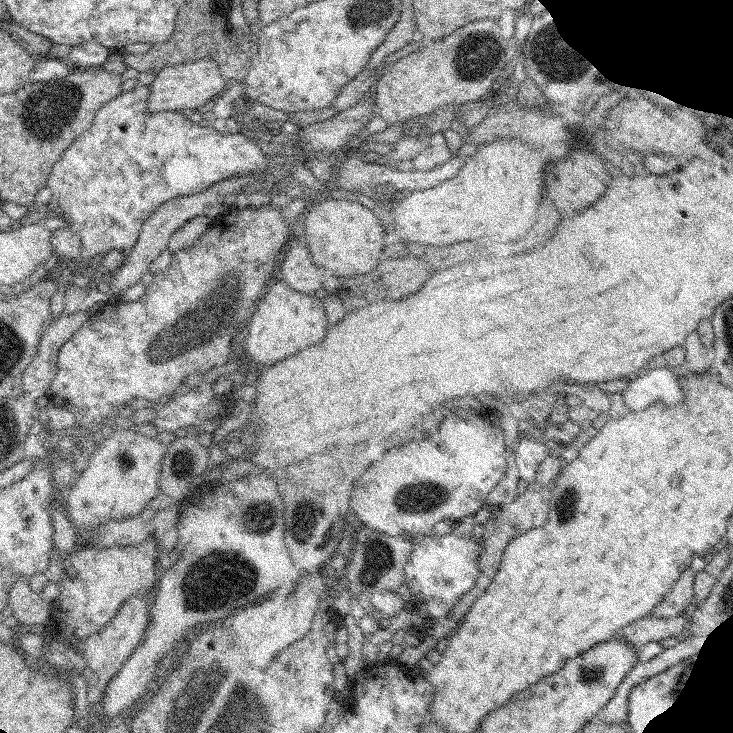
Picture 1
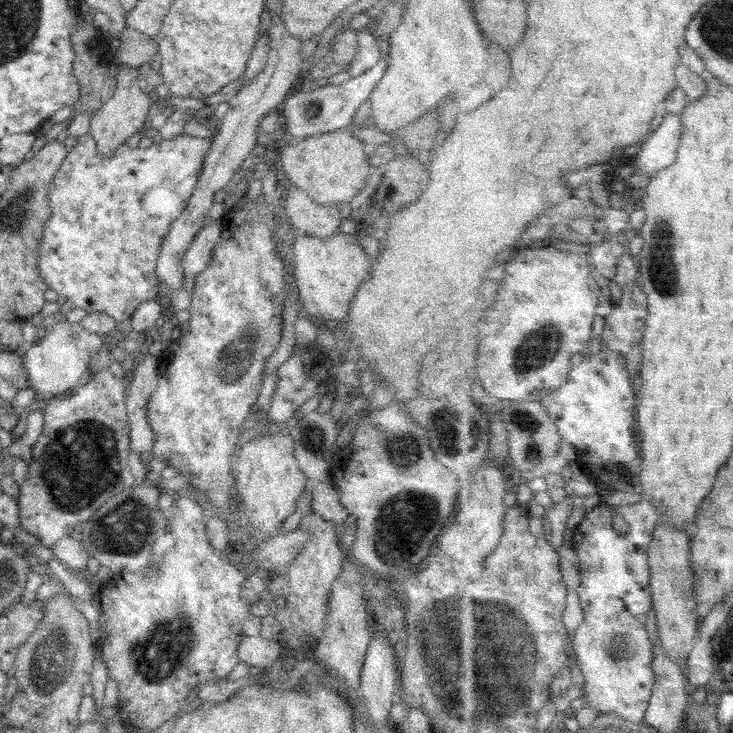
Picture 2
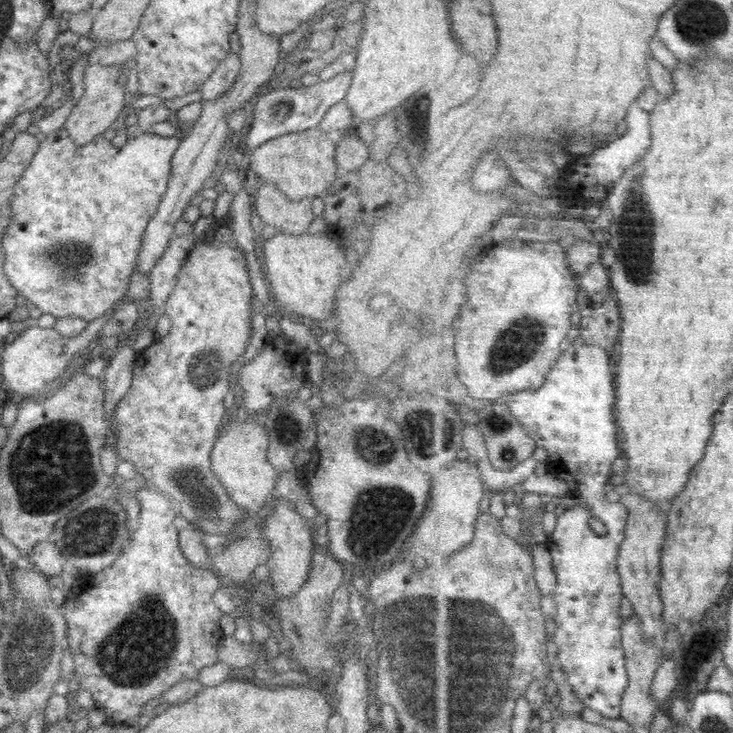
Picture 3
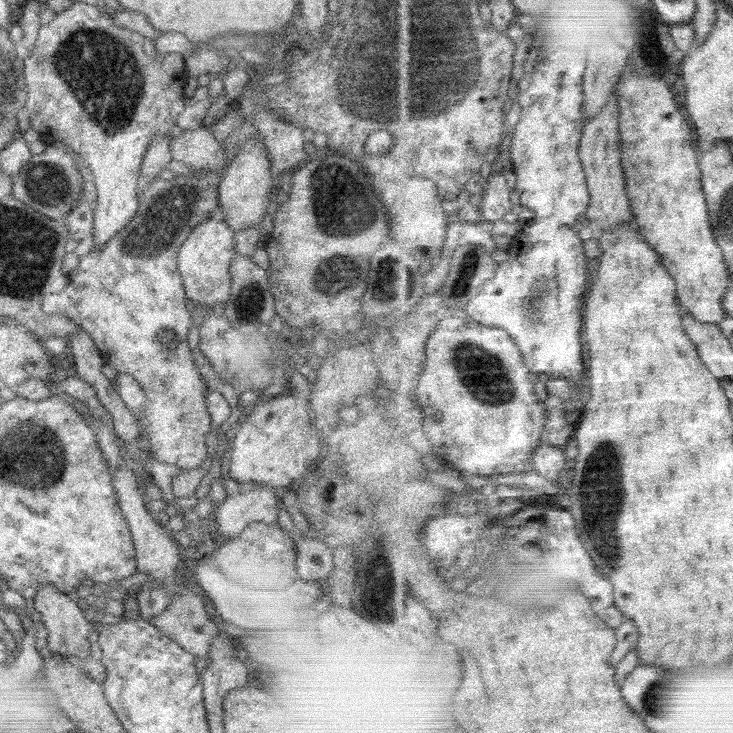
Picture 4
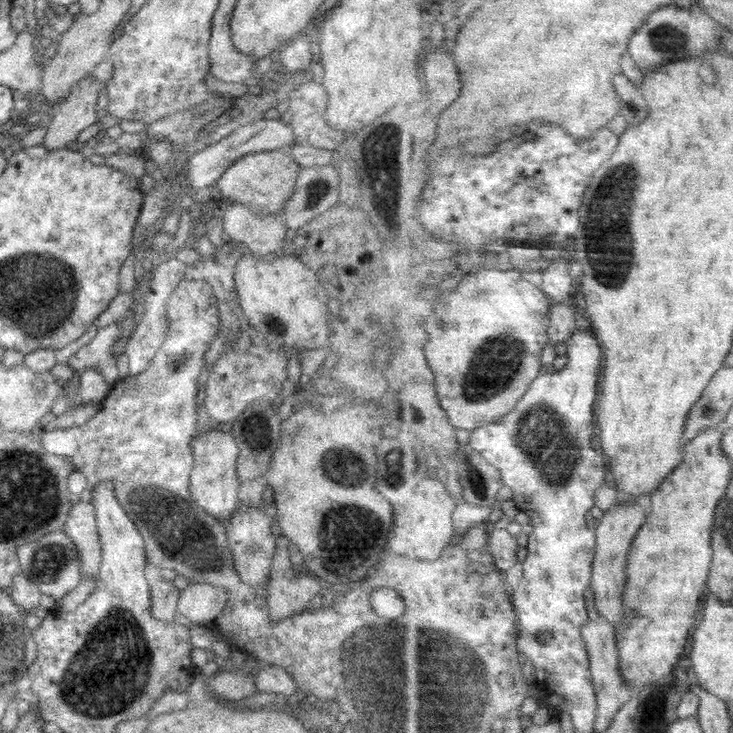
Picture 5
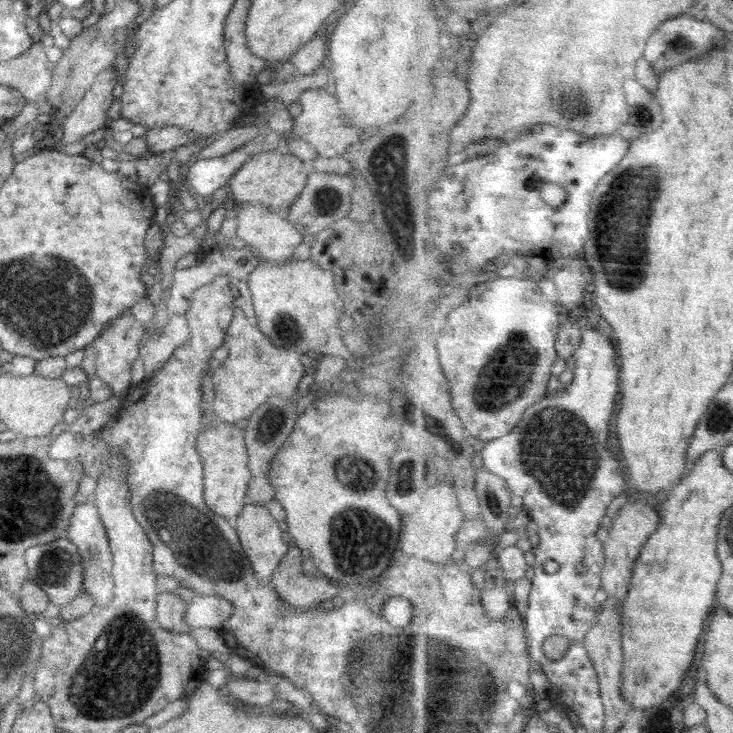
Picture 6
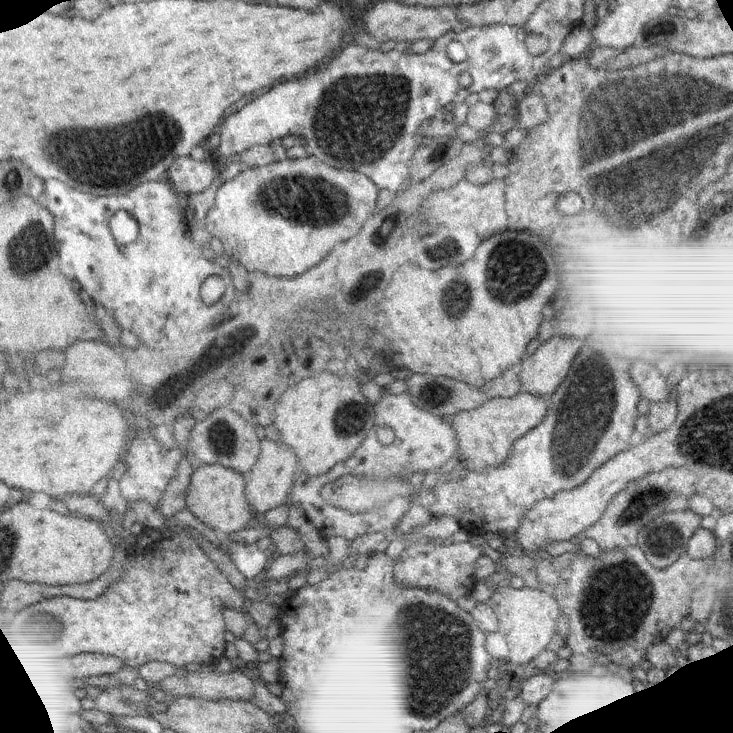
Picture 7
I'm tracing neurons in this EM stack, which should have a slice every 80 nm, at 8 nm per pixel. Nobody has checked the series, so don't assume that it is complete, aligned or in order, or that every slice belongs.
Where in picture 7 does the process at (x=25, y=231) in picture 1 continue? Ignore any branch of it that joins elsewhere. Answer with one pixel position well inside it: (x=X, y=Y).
(x=527, y=617)

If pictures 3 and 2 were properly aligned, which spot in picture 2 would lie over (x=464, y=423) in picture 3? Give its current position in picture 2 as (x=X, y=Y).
(x=491, y=423)

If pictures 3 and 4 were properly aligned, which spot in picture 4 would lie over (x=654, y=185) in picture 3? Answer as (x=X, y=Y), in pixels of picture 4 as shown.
(x=619, y=530)

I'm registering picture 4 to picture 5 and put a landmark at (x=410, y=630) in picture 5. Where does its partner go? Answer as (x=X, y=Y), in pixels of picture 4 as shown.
(x=402, y=114)

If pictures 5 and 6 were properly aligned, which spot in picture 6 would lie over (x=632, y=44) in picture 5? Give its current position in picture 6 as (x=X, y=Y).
(x=647, y=54)

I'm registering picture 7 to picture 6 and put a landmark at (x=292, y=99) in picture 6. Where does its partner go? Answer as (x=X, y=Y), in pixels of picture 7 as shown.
(x=139, y=504)

